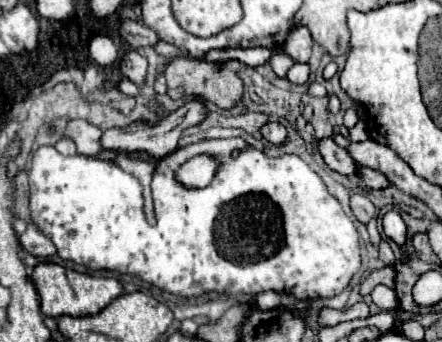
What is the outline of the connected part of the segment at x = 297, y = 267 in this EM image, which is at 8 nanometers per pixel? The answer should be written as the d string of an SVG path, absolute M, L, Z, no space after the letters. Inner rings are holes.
M230 138L230 140L204 140L198 144L190 144L186 148L178 148L176 152L164 156L162 160L158 160L156 170L154 170L154 178L152 178L152 196L154 196L154 208L156 208L156 226L150 226L146 222L144 216L144 202L142 202L142 184L138 182L136 176L124 172L122 168L118 168L114 162L110 160L96 160L96 158L88 158L82 154L74 154L74 156L62 156L56 148L52 146L40 146L34 152L32 158L32 168L30 168L30 210L32 210L32 220L38 226L40 232L46 232L46 236L50 236L50 240L56 246L56 252L62 260L72 260L76 264L84 264L86 268L92 270L118 270L124 274L134 274L140 276L142 280L170 292L176 296L200 296L204 292L218 292L218 294L262 294L266 290L274 290L274 292L284 292L288 296L294 298L332 298L338 296L352 280L352 276L358 272L360 268L360 236L358 230L352 222L350 216L346 216L346 212L342 210L340 202L336 200L336 196L332 196L324 184L324 180L296 154L282 154L276 158L264 156L264 152L248 146L242 138ZM238 148L240 156L234 158L232 150ZM194 156L212 156L218 160L220 168L214 174L214 180L202 188L202 190L186 190L182 188L176 180L174 180L174 172L190 158Z

